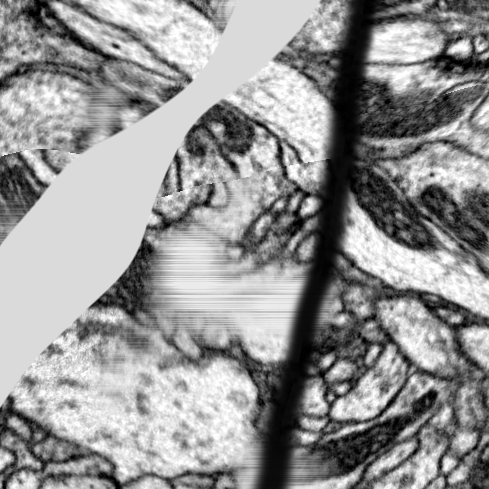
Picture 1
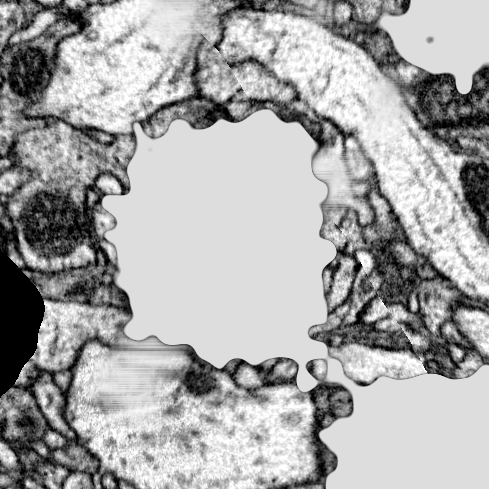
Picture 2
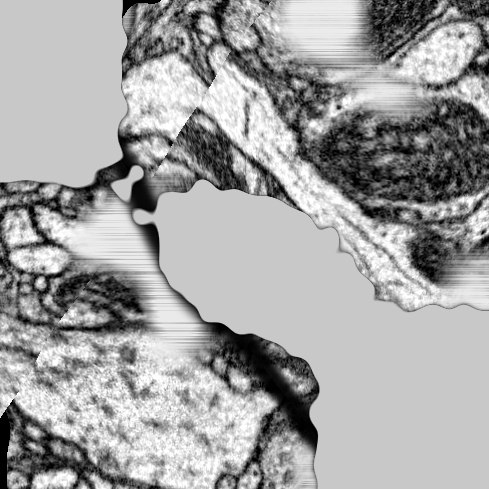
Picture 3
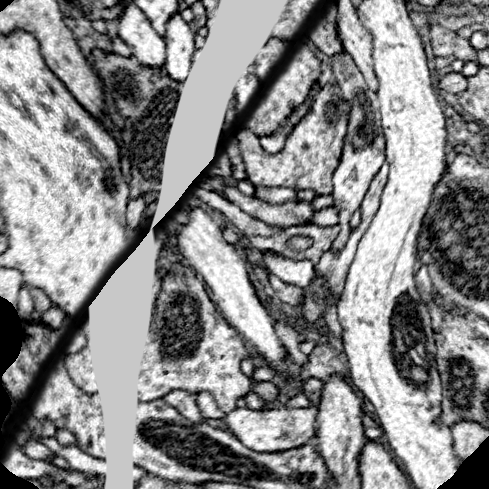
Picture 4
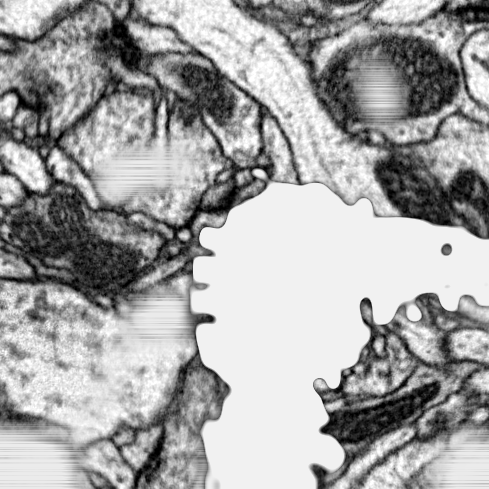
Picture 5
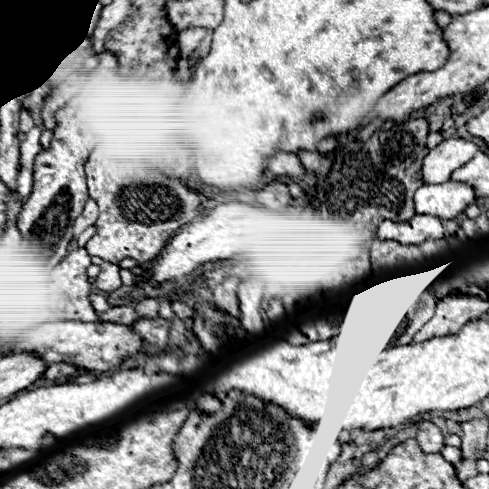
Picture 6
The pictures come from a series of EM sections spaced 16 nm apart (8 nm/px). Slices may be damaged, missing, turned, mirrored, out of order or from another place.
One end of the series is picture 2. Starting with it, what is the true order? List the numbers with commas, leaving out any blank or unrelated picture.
2, 4, 1, 6, 5, 3

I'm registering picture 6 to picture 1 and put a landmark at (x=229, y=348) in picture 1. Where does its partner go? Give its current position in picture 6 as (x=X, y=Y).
(x=258, y=197)

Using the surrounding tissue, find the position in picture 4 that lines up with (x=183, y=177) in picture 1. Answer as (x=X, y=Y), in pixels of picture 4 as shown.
(x=302, y=126)

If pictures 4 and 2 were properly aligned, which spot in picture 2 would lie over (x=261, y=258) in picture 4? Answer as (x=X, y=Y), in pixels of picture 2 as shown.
(x=360, y=325)

